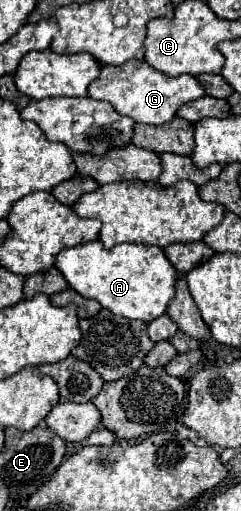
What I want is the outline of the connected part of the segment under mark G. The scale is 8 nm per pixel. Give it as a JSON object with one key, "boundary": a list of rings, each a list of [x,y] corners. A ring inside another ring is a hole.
{"boundary":[[[132,60],[122,66],[112,66],[112,64],[102,66],[100,76],[88,86],[88,96],[94,100],[110,102],[118,114],[130,116],[134,122],[160,126],[162,122],[170,122],[182,104],[202,98],[204,88],[198,84],[194,76],[182,74],[170,78],[154,70],[148,62]]]}

